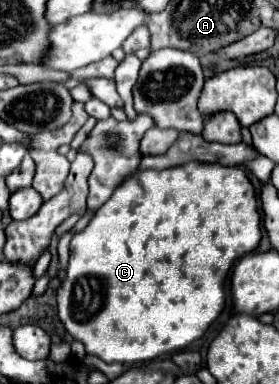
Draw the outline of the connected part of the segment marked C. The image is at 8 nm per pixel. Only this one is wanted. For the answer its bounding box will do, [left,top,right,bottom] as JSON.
[56,165,260,365]

